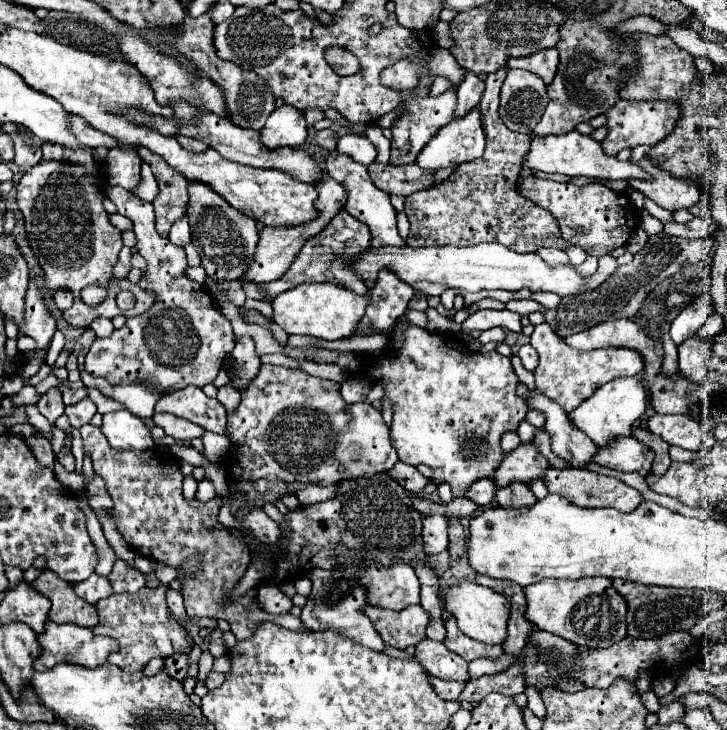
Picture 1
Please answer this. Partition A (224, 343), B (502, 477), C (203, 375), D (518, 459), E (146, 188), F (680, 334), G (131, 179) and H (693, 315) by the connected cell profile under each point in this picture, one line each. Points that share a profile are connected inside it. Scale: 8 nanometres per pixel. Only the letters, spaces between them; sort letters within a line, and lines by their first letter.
A C
B D
E
F H
G

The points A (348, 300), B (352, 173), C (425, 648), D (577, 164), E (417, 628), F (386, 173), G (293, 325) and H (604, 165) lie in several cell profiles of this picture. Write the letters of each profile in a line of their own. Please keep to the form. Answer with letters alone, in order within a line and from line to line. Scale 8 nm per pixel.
A G
B
C
D H
E
F

